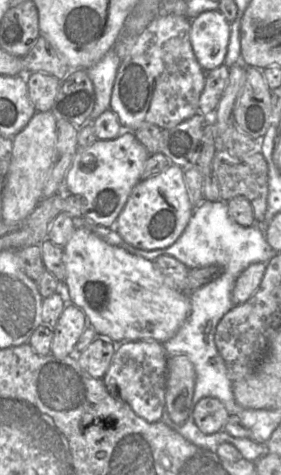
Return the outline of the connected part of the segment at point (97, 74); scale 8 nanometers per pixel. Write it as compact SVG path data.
M114 49L110 50L98 63L87 69L93 83L95 104L90 116L77 128L92 125L93 121L110 108L111 93L121 59Z

